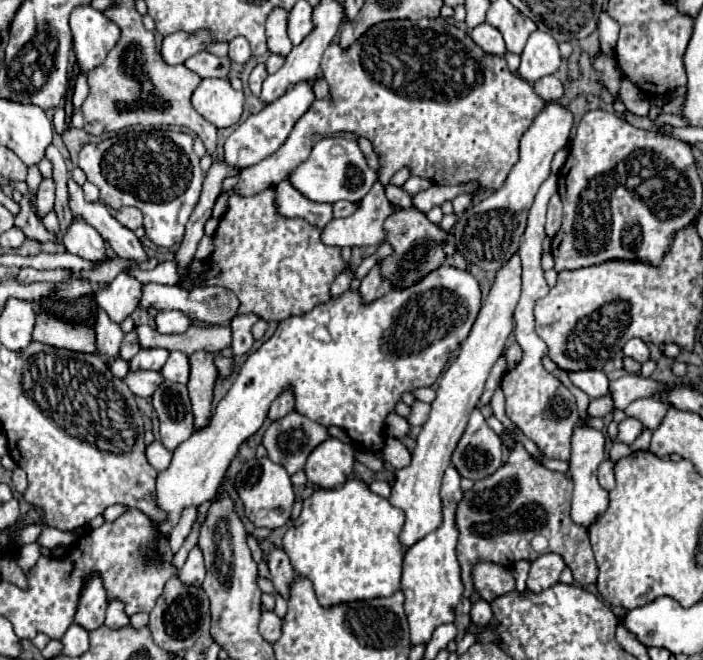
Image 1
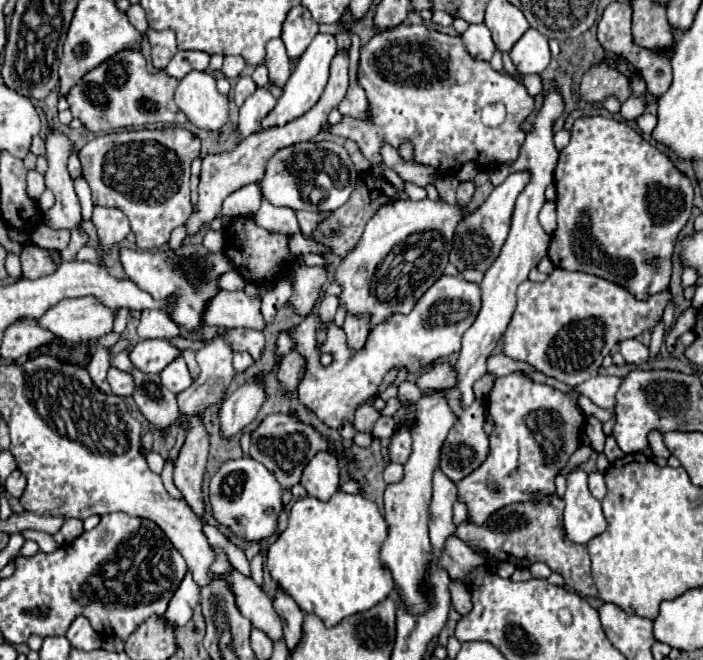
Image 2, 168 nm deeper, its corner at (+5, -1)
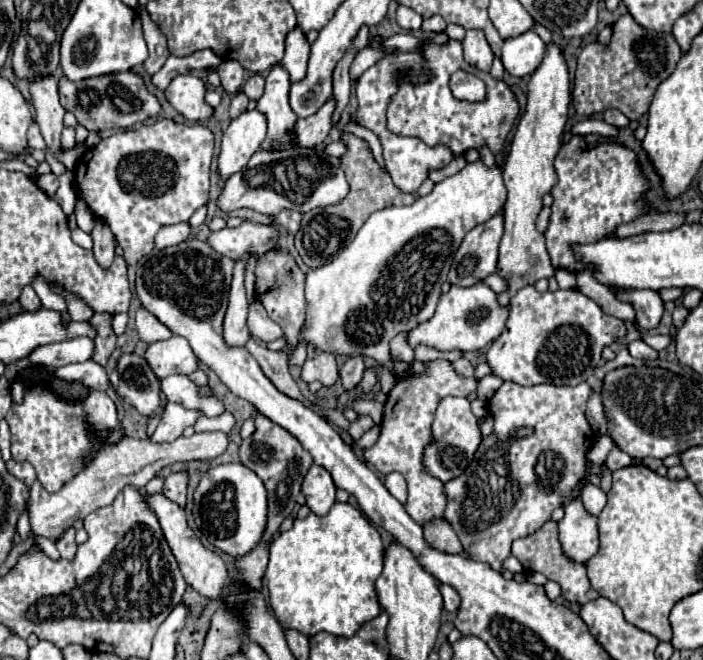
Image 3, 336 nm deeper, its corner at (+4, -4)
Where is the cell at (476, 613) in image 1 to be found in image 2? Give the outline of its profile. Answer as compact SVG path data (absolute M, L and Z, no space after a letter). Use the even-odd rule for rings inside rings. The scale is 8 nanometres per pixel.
M450 581L448 591L450 591L450 603L452 603L452 607L460 615L466 615L472 609L472 601L470 601L470 593L468 593L466 583L462 583L462 581Z

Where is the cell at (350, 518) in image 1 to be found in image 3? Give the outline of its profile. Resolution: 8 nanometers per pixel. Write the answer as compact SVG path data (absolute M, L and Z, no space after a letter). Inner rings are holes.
M335 502L327 516L309 514L307 518L295 518L291 530L283 532L269 546L269 566L265 572L269 588L269 606L279 618L283 628L295 628L305 636L313 636L321 630L335 636L353 636L361 624L375 618L381 612L375 580L383 570L383 540L371 520L349 502Z

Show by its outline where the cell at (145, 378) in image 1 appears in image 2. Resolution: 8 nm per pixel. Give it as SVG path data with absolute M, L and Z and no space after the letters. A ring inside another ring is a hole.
M114 367L108 369L108 383L110 383L110 389L114 395L120 395L120 397L128 397L134 389L134 383L132 383L132 377L130 373L124 373L124 371L118 371Z

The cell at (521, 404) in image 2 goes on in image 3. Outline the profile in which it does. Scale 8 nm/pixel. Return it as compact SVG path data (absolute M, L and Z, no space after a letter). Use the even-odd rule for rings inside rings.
M503 382L503 386L493 394L489 400L489 412L495 420L493 434L483 438L473 464L469 464L461 476L445 484L445 494L449 498L445 520L453 526L465 552L469 552L473 560L487 562L491 568L501 572L501 562L511 554L511 542L533 534L547 520L551 520L551 512L563 504L563 500L583 478L585 454L595 440L585 418L587 400L593 392L597 392L597 388L591 388L587 382L579 386L521 386L515 382Z

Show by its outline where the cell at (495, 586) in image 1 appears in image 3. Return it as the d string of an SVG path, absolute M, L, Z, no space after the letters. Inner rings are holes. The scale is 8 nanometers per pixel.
M433 520L433 524L425 524L423 526L423 532L425 532L425 542L435 548L435 550L441 550L441 552L447 552L447 554L459 554L459 556L467 556L467 552L463 550L455 530L451 528L449 522L445 520Z

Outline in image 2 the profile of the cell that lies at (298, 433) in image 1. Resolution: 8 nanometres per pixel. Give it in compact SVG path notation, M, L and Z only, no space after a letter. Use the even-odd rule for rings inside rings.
M268 415L258 425L258 429L252 431L250 457L254 461L260 461L278 479L282 489L292 489L300 481L306 461L310 461L318 451L324 451L326 447L328 447L328 441L312 425L300 423L290 415Z

